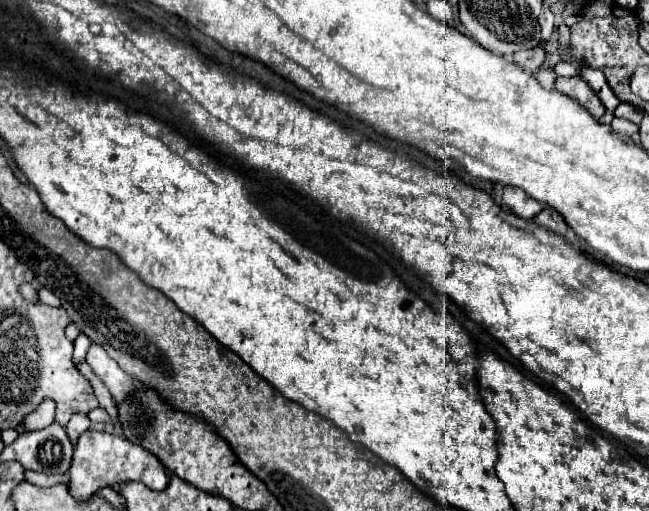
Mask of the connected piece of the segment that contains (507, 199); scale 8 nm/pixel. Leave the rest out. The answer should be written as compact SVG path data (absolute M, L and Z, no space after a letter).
M504 187L502 193L502 201L506 203L506 207L518 215L518 217L534 217L536 213L540 213L544 209L544 205L540 201L534 201L528 193L524 193L522 189L514 189L514 187Z

